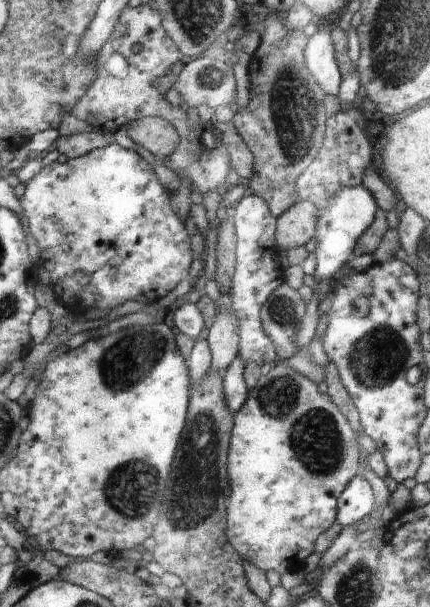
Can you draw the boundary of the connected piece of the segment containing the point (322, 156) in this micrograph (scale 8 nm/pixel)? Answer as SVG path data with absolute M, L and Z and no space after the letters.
M337 112L335 116L329 118L329 130L323 136L315 160L309 164L309 168L305 168L305 174L301 174L297 180L297 194L301 201L309 200L317 210L321 210L339 190L353 188L355 184L361 185L361 178L365 176L366 170L372 167L369 162L371 162L369 140L347 112Z

